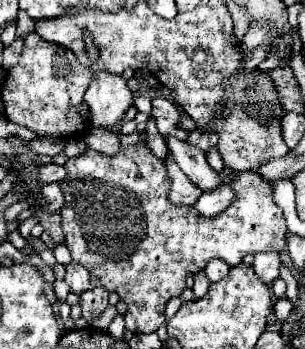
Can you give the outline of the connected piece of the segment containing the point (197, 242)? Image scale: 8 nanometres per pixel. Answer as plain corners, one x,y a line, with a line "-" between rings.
147,145
121,147
115,157
87,149
85,153
65,161
67,175
61,179
59,187
65,195
61,207
61,227
65,233
65,245
71,251
75,263
83,265
91,277
97,277
107,291
119,293
127,303
125,327
131,333
155,333
165,319
165,305
171,297
181,295
187,273
197,273
205,269
211,259
223,259
229,267
241,263
247,253
263,253
285,249
285,217
271,197
271,185
257,173
241,173
233,179
237,189
237,201
215,217
201,217
193,205
171,205
169,187
171,179
167,175
165,163
153,157

